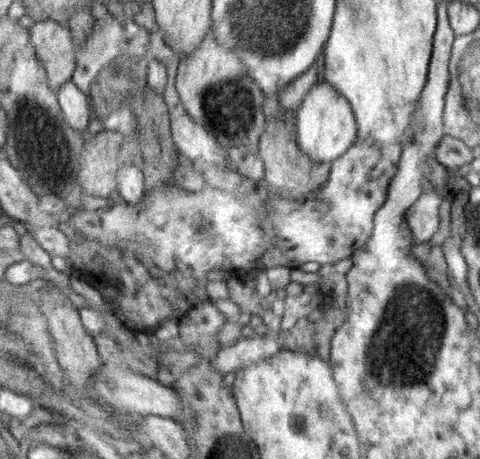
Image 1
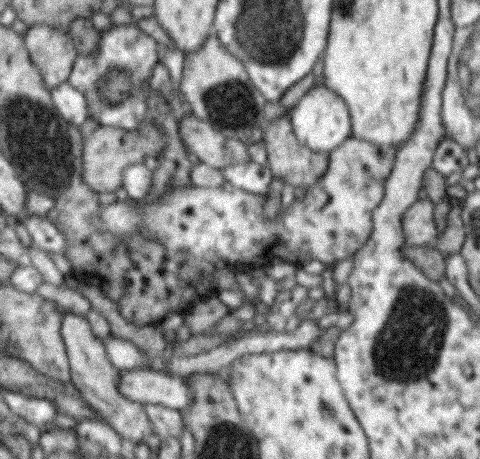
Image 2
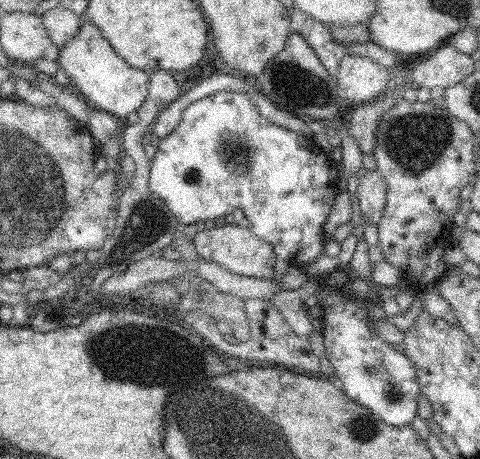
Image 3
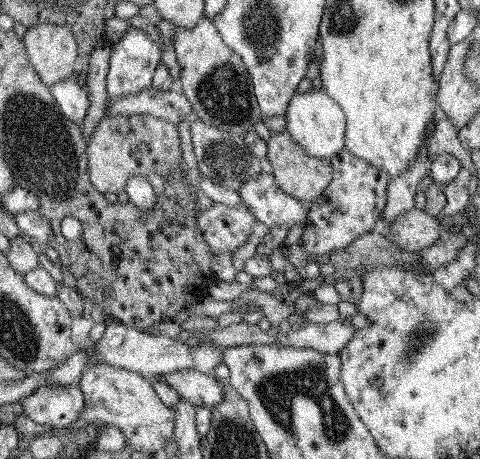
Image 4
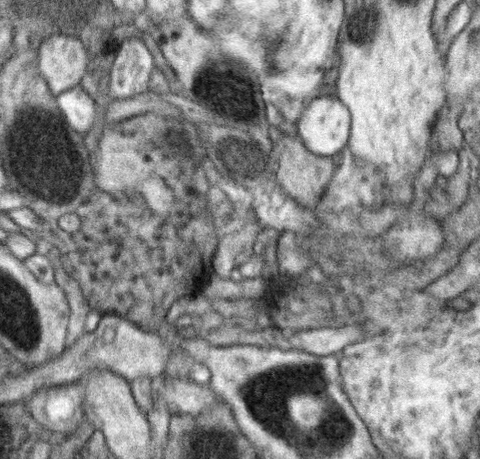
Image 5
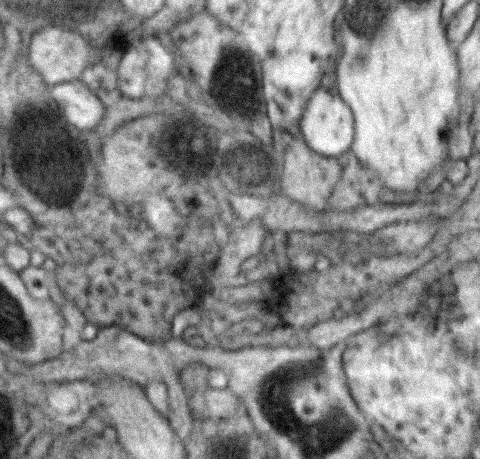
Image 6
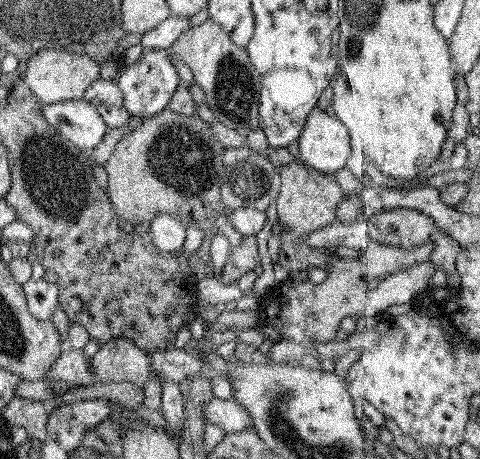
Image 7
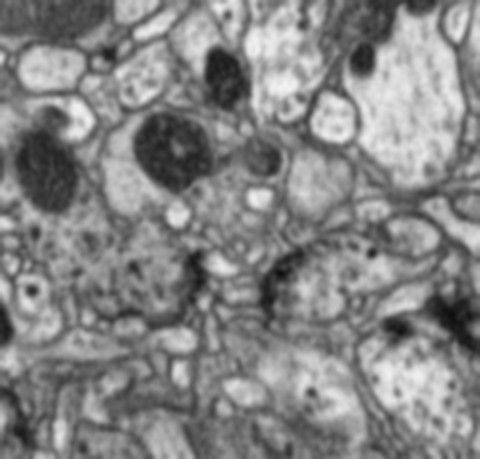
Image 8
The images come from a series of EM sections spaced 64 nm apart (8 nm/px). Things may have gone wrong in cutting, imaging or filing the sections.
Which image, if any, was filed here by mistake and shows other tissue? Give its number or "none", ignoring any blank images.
3

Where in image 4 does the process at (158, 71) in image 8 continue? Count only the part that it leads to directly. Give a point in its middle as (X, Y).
(133, 62)

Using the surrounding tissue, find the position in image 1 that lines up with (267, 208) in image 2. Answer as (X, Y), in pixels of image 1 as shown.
(262, 219)

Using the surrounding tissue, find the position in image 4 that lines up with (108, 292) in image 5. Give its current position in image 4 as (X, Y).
(111, 304)

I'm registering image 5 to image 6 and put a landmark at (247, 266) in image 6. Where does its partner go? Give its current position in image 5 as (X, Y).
(240, 260)

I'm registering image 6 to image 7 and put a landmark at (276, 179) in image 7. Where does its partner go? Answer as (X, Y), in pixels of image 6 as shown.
(281, 163)

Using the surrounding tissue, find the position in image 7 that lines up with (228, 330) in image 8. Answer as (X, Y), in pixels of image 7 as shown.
(220, 354)

